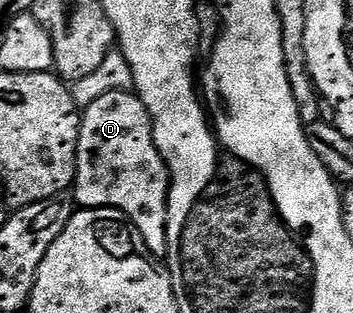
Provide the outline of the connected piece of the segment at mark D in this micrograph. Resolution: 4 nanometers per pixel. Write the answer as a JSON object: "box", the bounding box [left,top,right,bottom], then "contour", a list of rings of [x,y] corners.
{"box":[73,91,171,255],"contour":[[[114,91],[82,112],[75,158],[73,198],[80,208],[112,207],[125,213],[154,255],[167,254],[167,202],[171,173],[157,149],[151,114],[138,95]]]}

